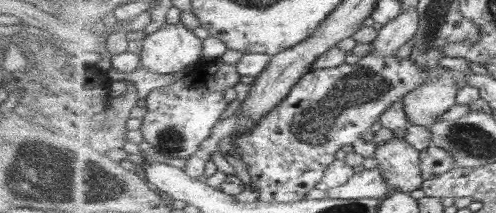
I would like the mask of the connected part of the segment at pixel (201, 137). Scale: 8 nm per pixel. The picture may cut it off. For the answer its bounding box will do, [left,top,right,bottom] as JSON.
[142,59,241,159]

